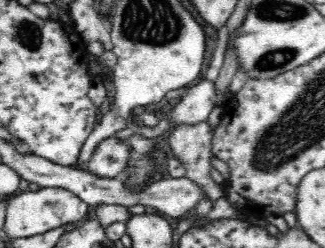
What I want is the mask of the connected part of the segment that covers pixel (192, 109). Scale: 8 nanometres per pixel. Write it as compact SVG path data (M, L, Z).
M198 79L182 95L182 101L167 116L176 119L179 124L194 124L207 121L213 130L221 121L223 106L217 105L217 84L215 80Z

